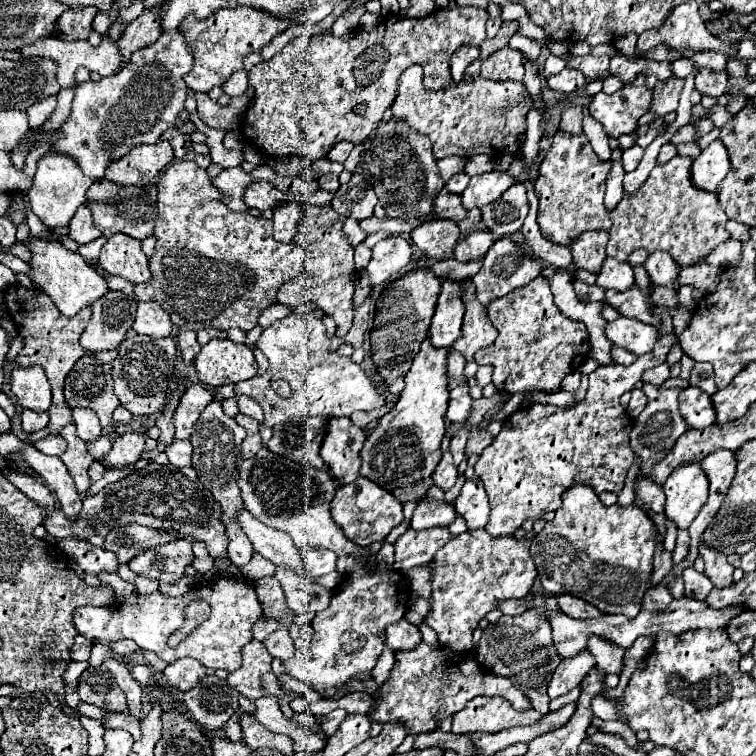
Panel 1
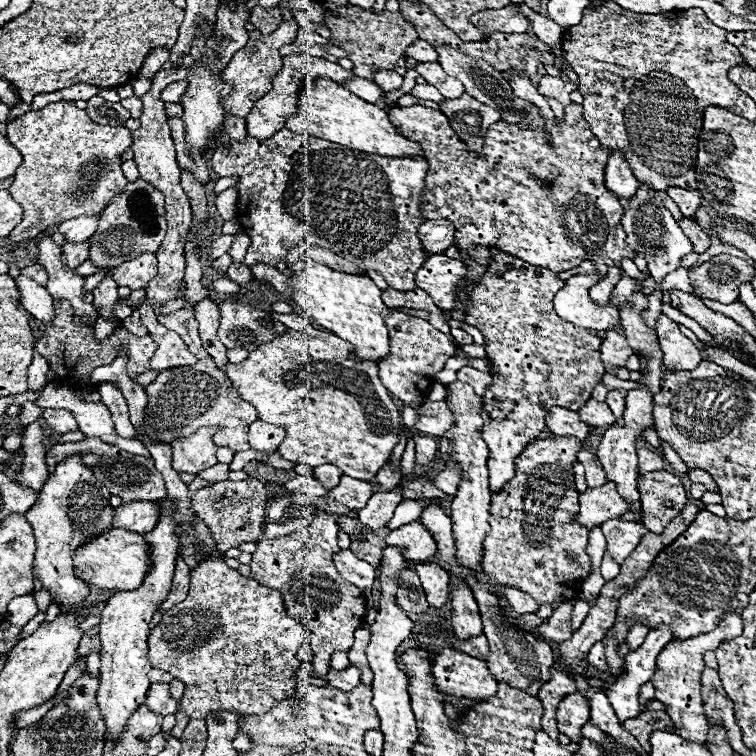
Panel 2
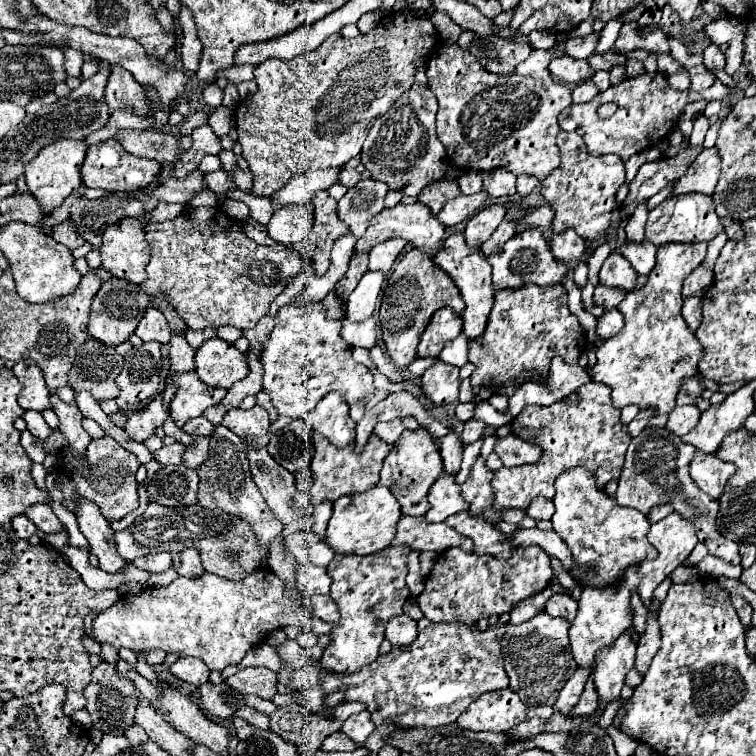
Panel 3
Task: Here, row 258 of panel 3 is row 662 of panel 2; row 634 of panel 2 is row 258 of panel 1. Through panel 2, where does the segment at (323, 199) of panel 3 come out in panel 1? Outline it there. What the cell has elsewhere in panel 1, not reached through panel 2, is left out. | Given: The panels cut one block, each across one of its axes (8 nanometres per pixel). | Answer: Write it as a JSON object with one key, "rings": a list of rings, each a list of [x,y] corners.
{"rings":[[[304,204],[304,214],[306,216],[294,236],[294,242],[300,244],[302,250],[306,252],[304,270],[296,278],[284,282],[276,298],[280,304],[292,308],[306,302],[316,302],[338,324],[336,336],[344,338],[352,326],[352,294],[356,286],[354,248],[342,232],[346,218],[342,214],[336,214],[332,206],[316,206],[316,204]]]}

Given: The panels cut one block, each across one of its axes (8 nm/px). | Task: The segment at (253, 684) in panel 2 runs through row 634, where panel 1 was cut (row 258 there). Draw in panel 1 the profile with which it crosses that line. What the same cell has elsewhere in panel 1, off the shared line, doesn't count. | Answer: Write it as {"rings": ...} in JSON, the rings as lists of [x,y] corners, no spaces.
{"rings":[[[192,160],[172,162],[158,180],[158,218],[154,222],[154,238],[156,248],[150,256],[152,278],[144,284],[134,284],[134,296],[136,300],[158,302],[172,316],[172,322],[178,328],[188,326],[196,332],[202,324],[220,330],[232,326],[244,332],[252,330],[260,312],[276,302],[278,288],[300,274],[306,258],[296,242],[284,244],[272,238],[272,220],[228,210],[220,200],[220,192],[210,184],[210,176]]]}

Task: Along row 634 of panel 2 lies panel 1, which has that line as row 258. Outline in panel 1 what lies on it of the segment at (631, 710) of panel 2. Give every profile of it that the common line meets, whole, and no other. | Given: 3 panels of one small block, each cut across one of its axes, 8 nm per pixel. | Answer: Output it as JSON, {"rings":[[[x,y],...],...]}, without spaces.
{"rings":[[[660,250],[656,254],[650,254],[648,260],[644,262],[644,268],[656,286],[676,286],[680,266],[668,254]]]}

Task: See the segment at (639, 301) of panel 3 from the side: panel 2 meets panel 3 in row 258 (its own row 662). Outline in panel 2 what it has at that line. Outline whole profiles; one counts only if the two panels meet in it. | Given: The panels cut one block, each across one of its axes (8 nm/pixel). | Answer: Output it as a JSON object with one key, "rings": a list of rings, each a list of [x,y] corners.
{"rings":[[[728,614],[720,620],[720,626],[716,626],[708,634],[694,636],[690,640],[672,640],[656,660],[656,674],[652,676],[652,684],[656,688],[656,700],[666,704],[666,712],[674,722],[674,732],[682,736],[684,740],[692,740],[696,744],[704,744],[708,736],[708,720],[702,710],[702,696],[700,696],[700,674],[704,668],[702,654],[706,650],[716,650],[724,640],[730,640],[734,636],[740,636],[742,632],[742,618],[740,614]]]}

